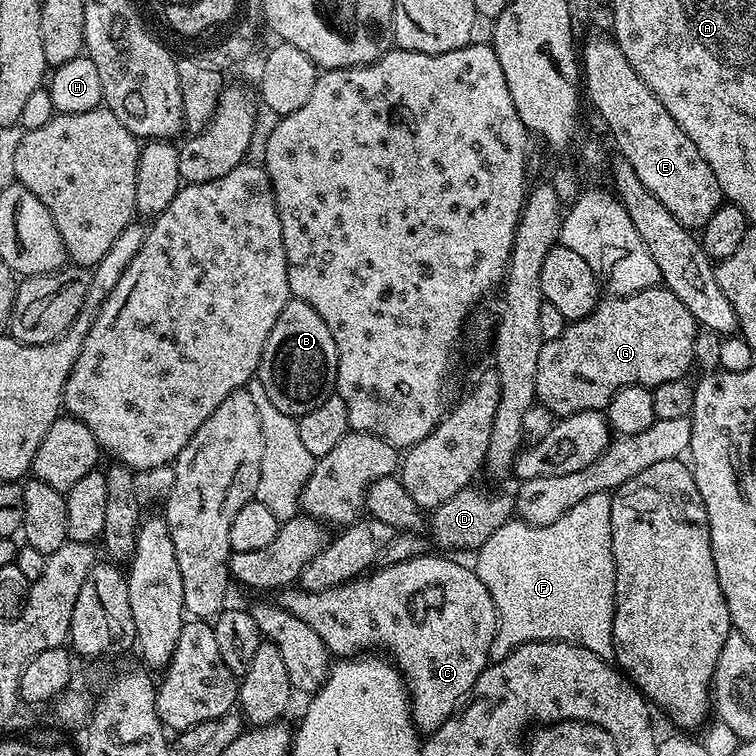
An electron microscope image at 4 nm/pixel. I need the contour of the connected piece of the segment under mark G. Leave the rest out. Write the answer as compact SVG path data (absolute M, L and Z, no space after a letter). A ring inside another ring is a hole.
M657 286L629 296L601 299L589 316L571 321L562 335L544 342L538 354L537 401L563 418L579 412L607 409L610 398L622 386L641 384L653 389L662 382L683 380L689 375L688 367L694 364L692 355L697 331L694 314L682 306L682 301L669 288Z

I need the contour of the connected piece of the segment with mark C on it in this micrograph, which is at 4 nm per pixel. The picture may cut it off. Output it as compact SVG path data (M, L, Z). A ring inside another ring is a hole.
M423 554L394 565L377 567L371 574L364 574L359 578L353 578L347 584L339 584L337 588L308 592L305 588L299 586L289 586L279 593L280 597L278 596L280 607L285 608L290 614L294 614L294 618L302 618L302 622L306 622L310 626L310 630L314 630L314 634L318 634L318 638L322 638L322 642L328 647L329 653L333 657L352 658L357 654L363 653L365 650L380 650L376 648L385 648L388 651L386 653L387 659L395 664L401 676L404 677L404 687L408 690L412 705L412 721L416 724L417 729L424 734L438 731L452 717L453 712L461 707L465 697L471 693L477 678L481 676L490 663L488 659L490 642L494 642L494 634L496 633L496 607L490 598L490 590L486 590L486 586L477 578L475 571L469 565L467 568L466 565L459 564L456 560L443 560L440 556L430 555Z

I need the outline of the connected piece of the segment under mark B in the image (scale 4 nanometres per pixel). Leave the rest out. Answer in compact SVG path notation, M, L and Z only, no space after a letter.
M289 299L282 314L278 314L278 322L274 322L274 330L270 330L270 338L266 338L260 365L256 367L256 376L262 382L262 390L266 390L266 398L270 398L282 414L305 416L335 393L337 370L334 338L330 338L330 330L318 310L301 300Z

